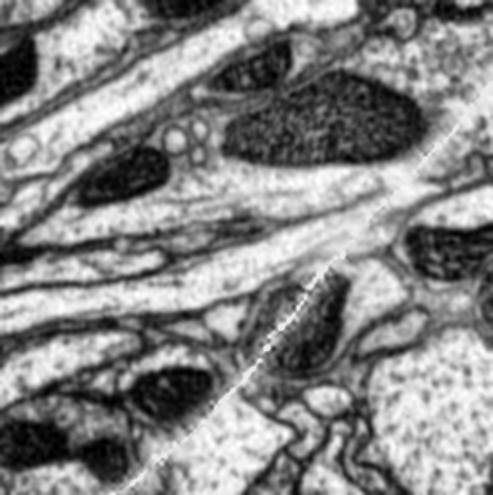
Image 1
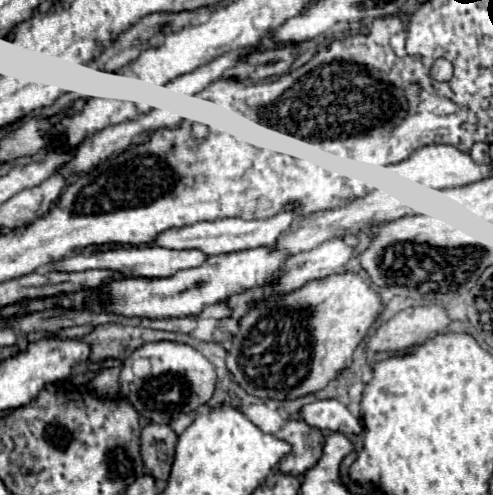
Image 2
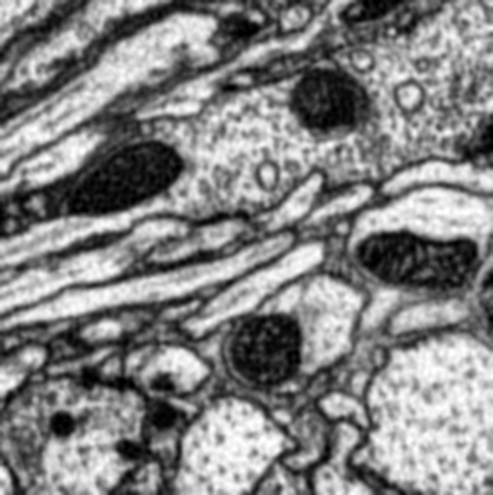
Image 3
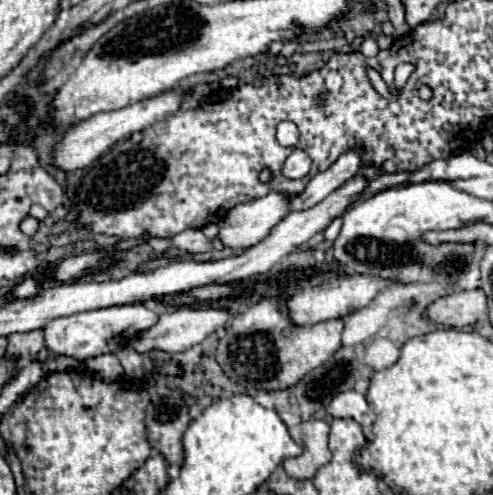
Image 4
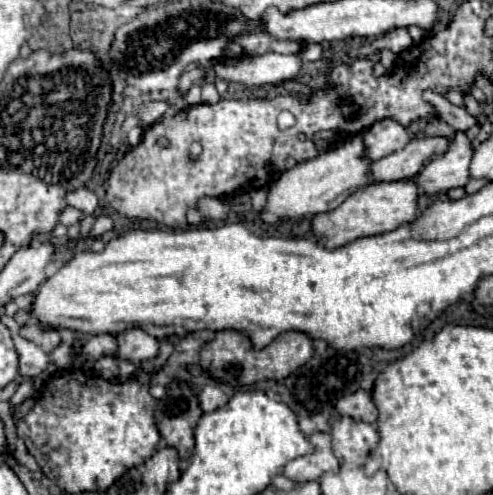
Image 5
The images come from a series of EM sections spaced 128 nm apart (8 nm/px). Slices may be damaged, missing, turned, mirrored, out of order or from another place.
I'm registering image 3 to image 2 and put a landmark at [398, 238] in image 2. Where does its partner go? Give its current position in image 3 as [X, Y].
[401, 230]

